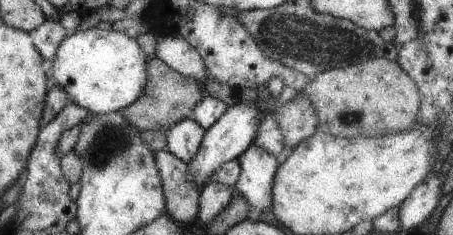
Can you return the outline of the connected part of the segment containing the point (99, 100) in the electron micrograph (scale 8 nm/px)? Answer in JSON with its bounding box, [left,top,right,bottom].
[53,27,147,114]

